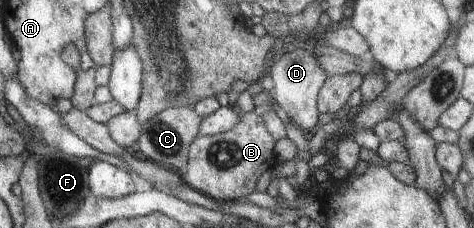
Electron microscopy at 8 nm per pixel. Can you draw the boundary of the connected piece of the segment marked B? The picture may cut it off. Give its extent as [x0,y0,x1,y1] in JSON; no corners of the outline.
[182,112,277,202]

